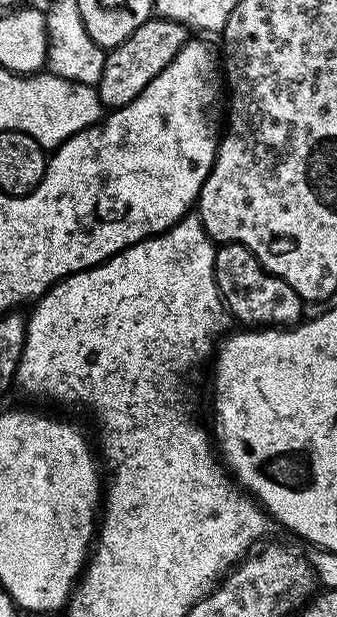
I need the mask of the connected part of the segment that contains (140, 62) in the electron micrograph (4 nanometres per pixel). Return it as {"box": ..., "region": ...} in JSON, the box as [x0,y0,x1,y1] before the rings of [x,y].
{"box":[95,17,189,109],"region":[[[153,17],[138,25],[138,29],[134,29],[134,33],[122,41],[122,45],[107,52],[100,82],[95,85],[101,103],[108,109],[130,105],[130,101],[134,101],[134,97],[138,97],[138,93],[142,93],[142,89],[146,89],[146,85],[150,85],[150,81],[154,81],[154,77],[158,77],[158,73],[170,65],[170,61],[174,61],[189,38],[189,28],[172,19]]]}

